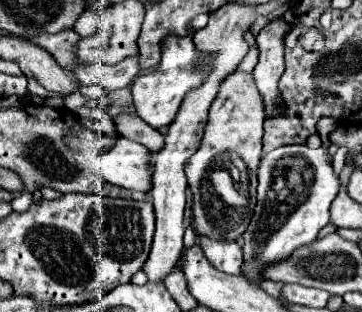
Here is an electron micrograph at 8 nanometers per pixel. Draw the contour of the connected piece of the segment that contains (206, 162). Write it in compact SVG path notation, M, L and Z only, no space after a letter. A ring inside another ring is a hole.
M245 72L229 74L229 78L225 78L225 82L219 88L217 98L213 100L213 104L209 108L209 120L207 120L201 144L185 166L185 174L187 174L187 180L189 180L191 194L193 194L191 220L193 220L193 228L195 228L197 236L223 238L227 242L237 242L237 238L243 236L243 232L247 230L249 220L251 220L253 210L255 210L255 186L257 186L255 170L257 170L259 158L261 158L263 120L265 120L263 102L261 102L261 94L259 94L259 90L253 82L253 76L245 74ZM225 152L241 156L245 166L247 166L249 178L247 178L245 190L239 188L239 194L243 194L247 202L241 204L241 206L229 206L217 194L217 190L211 186L211 180L209 180L211 174L213 174L215 158L225 154Z

